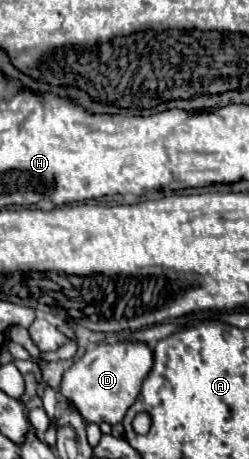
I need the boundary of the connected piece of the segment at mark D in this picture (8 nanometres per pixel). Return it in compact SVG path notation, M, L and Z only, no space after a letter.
M143 342L97 344L63 374L59 392L85 422L117 424L135 402L135 396L139 396L139 384L143 382L143 376L147 376L147 368L151 368L151 350Z

